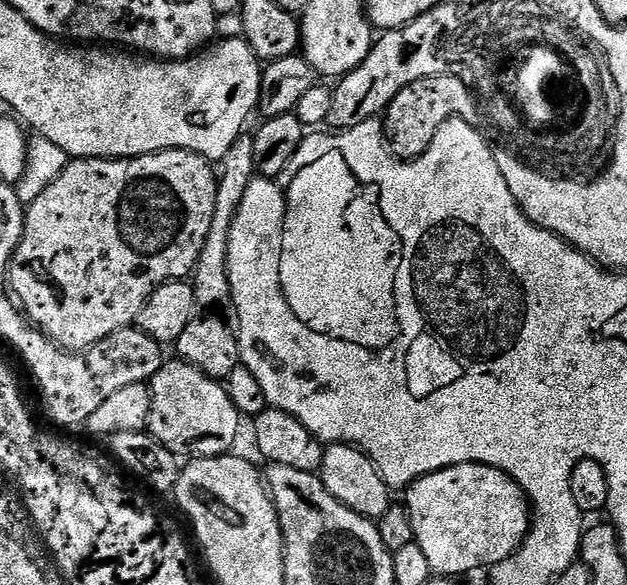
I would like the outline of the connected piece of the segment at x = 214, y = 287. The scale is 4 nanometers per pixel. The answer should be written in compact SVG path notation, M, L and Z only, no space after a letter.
M243 135L232 143L228 155L220 162L220 176L216 191L216 211L212 215L212 227L208 227L208 239L200 251L198 264L194 266L192 284L194 286L194 314L192 323L184 327L184 335L176 343L177 356L194 365L201 373L215 379L225 379L240 363L238 356L238 331L235 325L234 296L230 286L228 269L228 241L232 223L240 211L240 203L248 187L254 181L258 164L254 138Z

